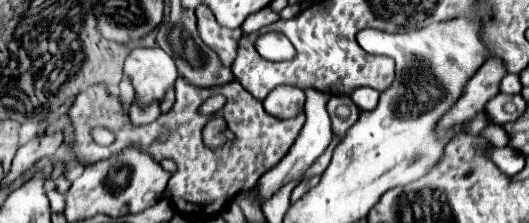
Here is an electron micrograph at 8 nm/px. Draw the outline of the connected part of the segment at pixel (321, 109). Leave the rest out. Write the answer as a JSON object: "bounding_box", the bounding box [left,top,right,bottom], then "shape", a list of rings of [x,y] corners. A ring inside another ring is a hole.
{"bounding_box":[259,88,333,200],"shape":[[[305,88],[305,94],[307,94],[307,102],[305,102],[305,110],[303,112],[307,116],[307,122],[305,122],[305,126],[303,126],[303,130],[299,134],[299,140],[295,140],[295,144],[291,146],[291,152],[287,152],[287,156],[275,168],[271,168],[271,172],[265,172],[259,178],[263,200],[269,200],[289,180],[299,178],[325,152],[325,148],[331,142],[333,130],[331,130],[331,120],[329,120],[329,114],[327,114],[327,100],[329,100],[329,96],[319,92],[319,90],[315,90],[315,88]]]}

